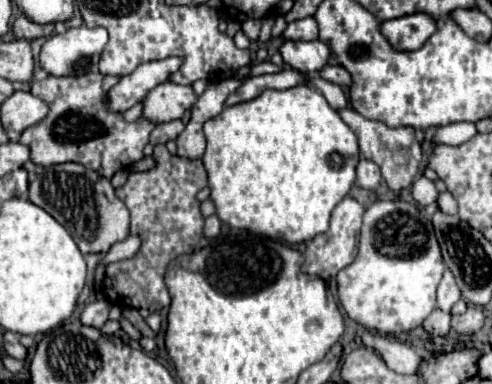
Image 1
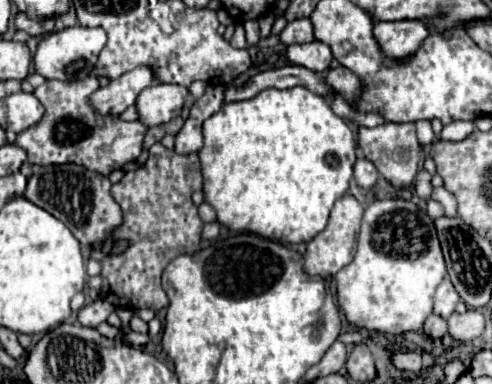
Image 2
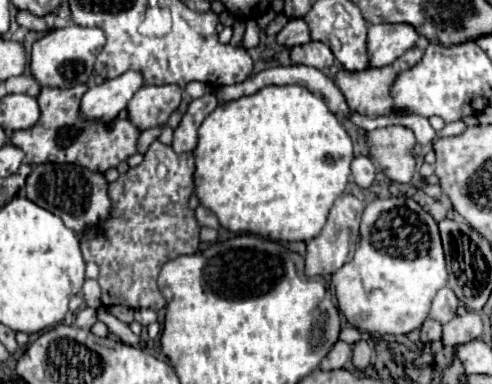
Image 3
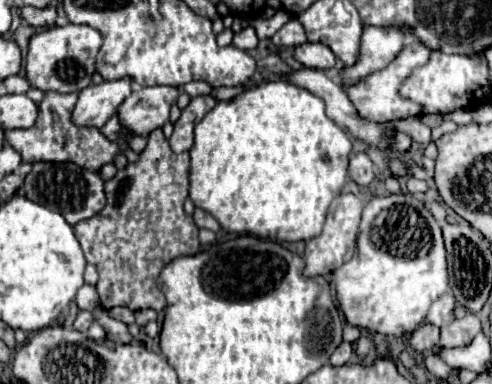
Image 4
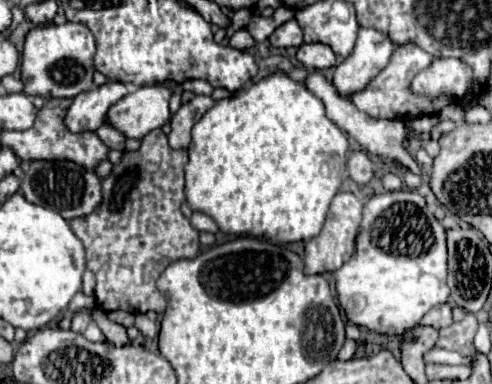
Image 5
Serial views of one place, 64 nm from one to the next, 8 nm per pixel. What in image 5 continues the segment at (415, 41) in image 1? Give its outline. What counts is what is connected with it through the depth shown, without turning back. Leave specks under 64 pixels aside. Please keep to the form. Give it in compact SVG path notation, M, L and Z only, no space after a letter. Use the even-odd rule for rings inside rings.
M360 28L352 54L334 70L332 82L336 90L342 96L362 90L388 64L394 50L396 44L386 34L374 28Z

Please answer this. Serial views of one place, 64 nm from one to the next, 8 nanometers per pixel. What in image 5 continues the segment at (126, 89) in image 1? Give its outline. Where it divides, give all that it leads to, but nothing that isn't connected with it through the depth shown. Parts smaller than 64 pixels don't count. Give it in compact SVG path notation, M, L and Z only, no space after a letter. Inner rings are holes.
M106 82L88 92L80 92L66 114L66 126L72 132L98 130L106 122L106 112L128 94L124 82Z

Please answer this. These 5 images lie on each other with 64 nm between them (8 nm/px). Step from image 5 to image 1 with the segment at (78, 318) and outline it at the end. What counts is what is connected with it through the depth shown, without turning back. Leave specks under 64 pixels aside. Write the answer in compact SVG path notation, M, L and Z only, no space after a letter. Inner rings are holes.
M96 300L86 304L86 308L82 310L82 324L86 326L94 326L94 328L102 328L104 322L108 320L108 310L110 310L110 302L106 300Z

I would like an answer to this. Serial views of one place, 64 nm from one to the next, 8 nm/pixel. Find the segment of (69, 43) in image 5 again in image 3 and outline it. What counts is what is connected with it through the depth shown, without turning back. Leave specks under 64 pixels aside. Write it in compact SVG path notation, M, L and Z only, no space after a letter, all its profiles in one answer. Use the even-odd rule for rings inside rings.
M78 24L52 30L46 36L42 36L32 46L30 56L30 72L42 86L58 86L68 88L76 84L84 84L92 76L92 66L96 56L106 44L106 36L100 28L82 28Z

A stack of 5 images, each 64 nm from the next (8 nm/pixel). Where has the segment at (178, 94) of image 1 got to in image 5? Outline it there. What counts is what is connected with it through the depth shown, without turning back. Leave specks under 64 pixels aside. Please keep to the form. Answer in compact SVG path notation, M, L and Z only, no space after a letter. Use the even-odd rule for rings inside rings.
M142 86L118 100L106 116L114 128L128 138L142 140L148 132L162 128L170 120L168 100L172 90L166 86Z

